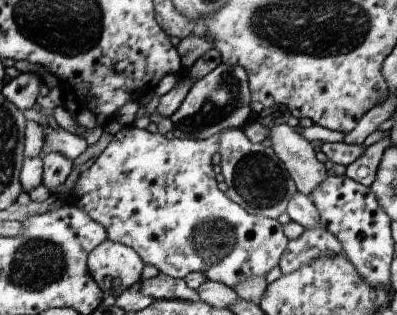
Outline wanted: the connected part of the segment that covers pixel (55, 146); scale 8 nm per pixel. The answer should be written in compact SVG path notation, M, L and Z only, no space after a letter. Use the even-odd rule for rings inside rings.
M44 125L44 145L43 151L46 154L49 153L60 153L64 155L66 159L74 161L76 157L80 157L89 144L86 140L76 134L72 134L62 128L51 129L50 125Z

